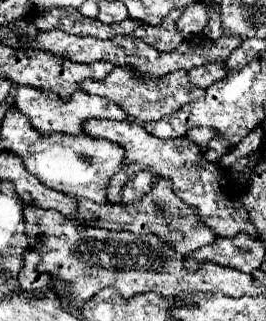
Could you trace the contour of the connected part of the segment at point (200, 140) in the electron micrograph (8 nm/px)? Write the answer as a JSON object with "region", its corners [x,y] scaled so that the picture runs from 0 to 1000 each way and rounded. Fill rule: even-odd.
{"region":[[[726,399],[718,411],[703,411],[703,430],[718,430],[733,449],[748,449],[756,467],[778,461],[778,449],[786,449],[786,436],[793,436],[801,424],[808,424],[808,417],[801,417],[793,399]]]}

